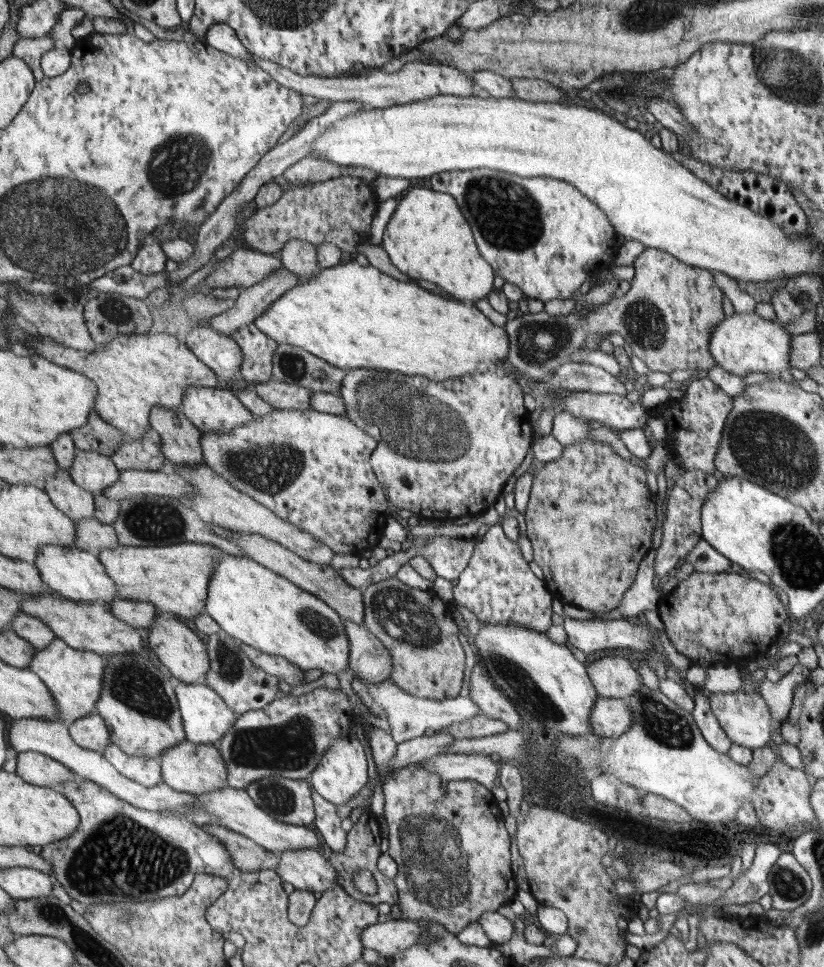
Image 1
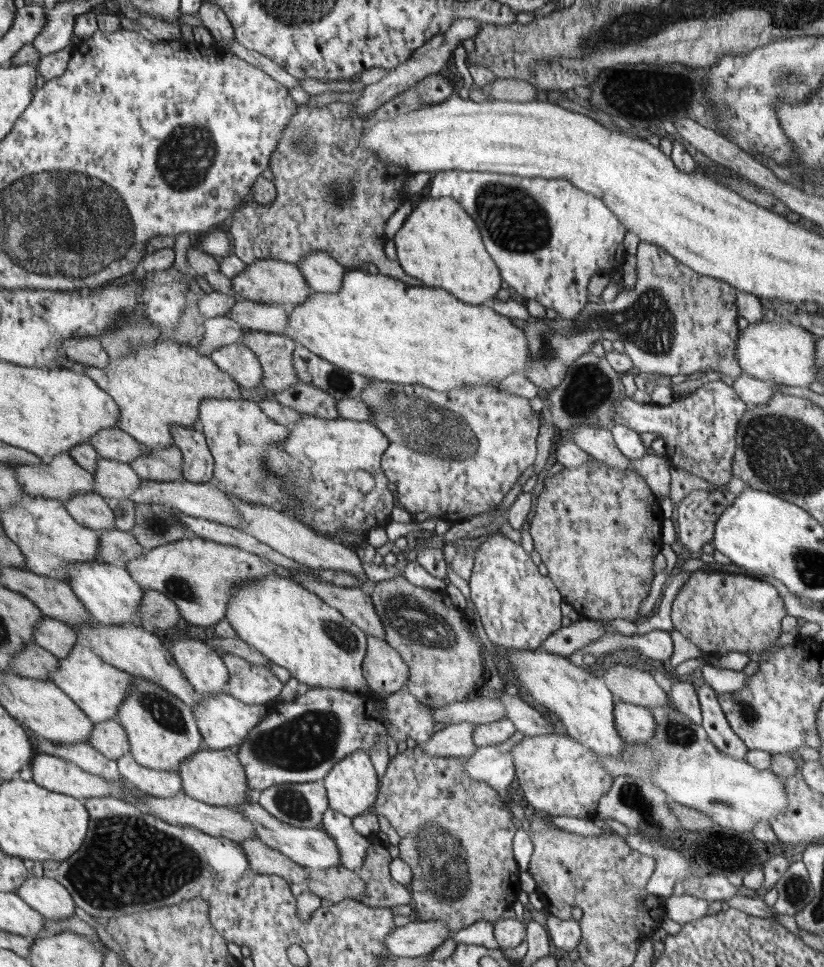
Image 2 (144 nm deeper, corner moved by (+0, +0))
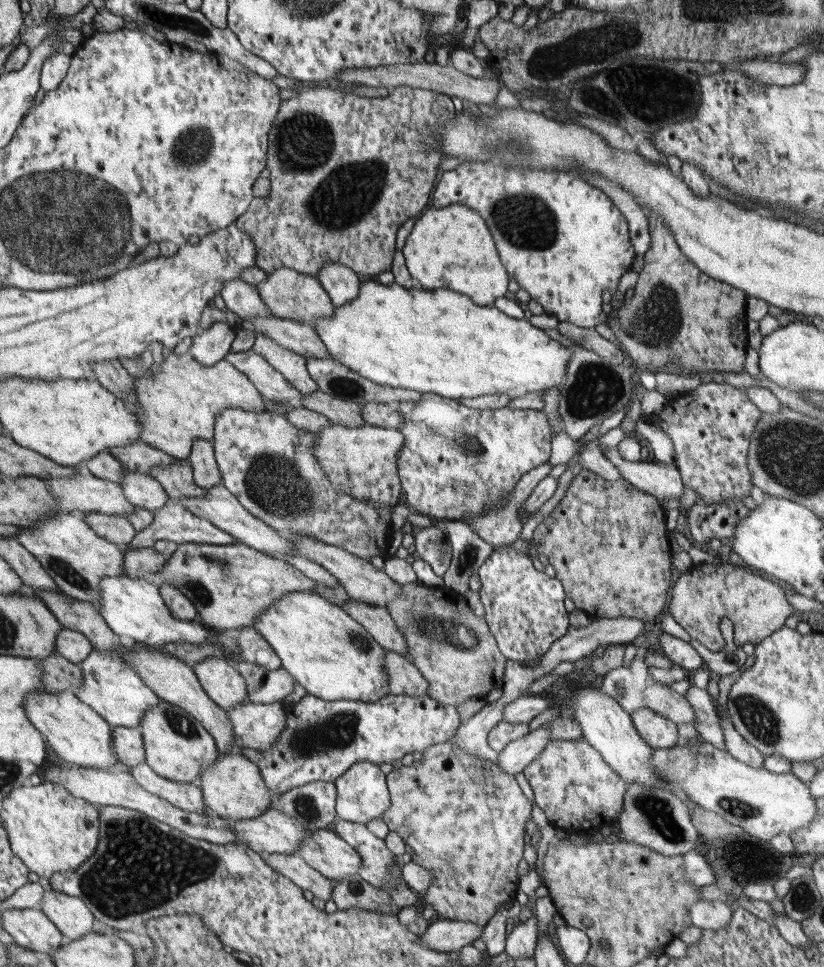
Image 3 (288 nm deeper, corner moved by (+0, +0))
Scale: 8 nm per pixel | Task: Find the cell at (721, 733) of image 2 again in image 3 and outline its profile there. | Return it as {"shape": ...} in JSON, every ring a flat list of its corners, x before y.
{"shape":[[709,674,711,678,709,678,709,686,707,686,707,692,709,692,709,696,713,696,715,698,715,706,717,706,717,712,719,712,719,718,721,718,721,730,723,730,723,744,725,744,725,752,727,754,731,754,733,758,737,758,739,762,743,762,743,764,747,764,747,766,751,766,751,768,763,768,763,762,765,762,765,756,761,754,761,752,757,752,755,748,751,748,745,740,743,740,743,736,735,730,735,726,729,722,729,720,725,720,725,714,721,712,721,708,719,708,719,704,717,704,717,694,719,694,719,690,717,690,717,674]]}

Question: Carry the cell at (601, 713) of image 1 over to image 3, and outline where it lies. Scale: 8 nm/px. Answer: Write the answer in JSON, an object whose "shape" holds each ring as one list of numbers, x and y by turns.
{"shape":[[641,708,641,710,633,712,631,720,639,732,639,738,649,748,657,748,657,750,659,748,675,748,675,744,679,742,675,722,663,718,661,714,657,714,649,708]]}

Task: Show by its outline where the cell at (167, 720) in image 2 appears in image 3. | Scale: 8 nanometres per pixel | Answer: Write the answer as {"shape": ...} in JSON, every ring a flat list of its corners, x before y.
{"shape":[[161,700,159,704,151,706,145,712,139,728,145,748,145,764,167,780,191,782,199,786,203,768,211,766,219,758,219,752,215,750,215,738,211,738,203,724,171,702]]}

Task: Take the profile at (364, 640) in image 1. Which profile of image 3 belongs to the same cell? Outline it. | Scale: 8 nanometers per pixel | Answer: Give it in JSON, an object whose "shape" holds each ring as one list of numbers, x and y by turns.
{"shape":[[387,650,385,670,389,674,389,696,425,696,427,694,427,690,429,690,427,678,423,678,423,674,417,670,417,666,413,662,409,662,405,656]]}

